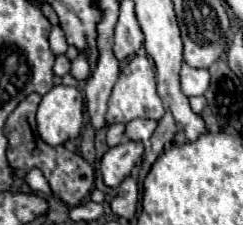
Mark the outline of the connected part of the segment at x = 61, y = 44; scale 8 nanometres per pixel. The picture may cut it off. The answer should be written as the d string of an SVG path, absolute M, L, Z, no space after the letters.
M53 26L51 36L49 36L49 44L51 44L51 50L53 50L55 56L67 52L67 40L65 40L65 34L63 34L61 26Z

